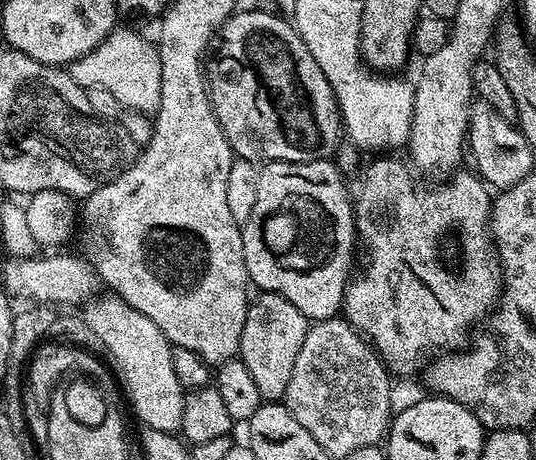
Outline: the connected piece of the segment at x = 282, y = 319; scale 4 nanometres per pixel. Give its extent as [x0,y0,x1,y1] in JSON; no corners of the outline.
[239,293,311,402]

